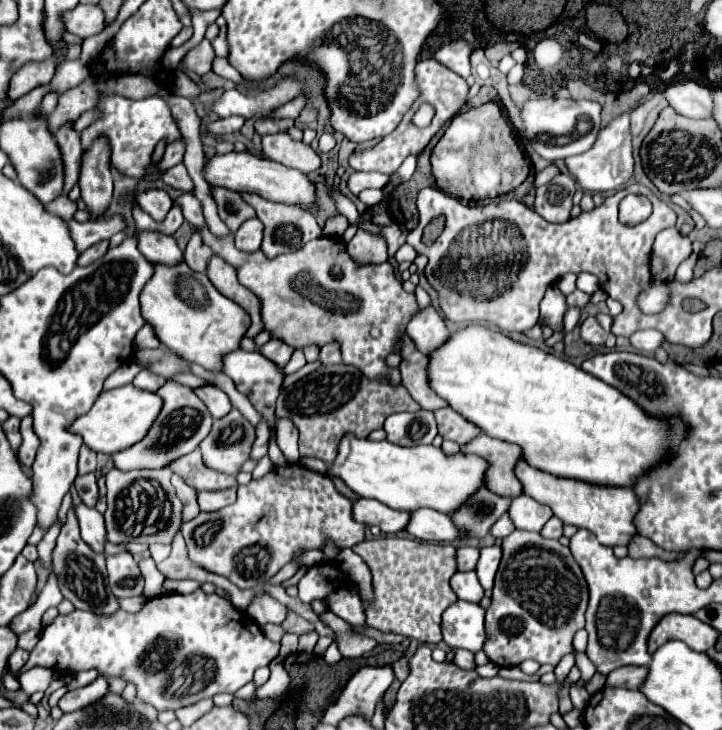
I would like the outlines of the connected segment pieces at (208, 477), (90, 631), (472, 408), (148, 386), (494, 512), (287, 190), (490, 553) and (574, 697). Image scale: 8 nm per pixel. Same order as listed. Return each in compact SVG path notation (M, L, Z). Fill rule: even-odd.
M199 449L189 453L187 457L179 457L169 465L169 469L185 479L187 485L195 487L197 491L217 491L217 489L227 489L237 485L233 475L223 475L217 471L211 471L203 465Z
M197 589L189 595L171 593L155 597L147 601L139 613L119 609L109 617L101 617L75 609L67 615L57 615L55 621L41 631L39 643L19 673L31 667L47 667L61 673L97 669L105 677L119 675L125 681L133 681L137 697L157 711L175 711L217 693L235 693L253 679L257 667L269 665L277 655L279 643L269 641L251 617L231 607L223 597ZM159 651L169 653L171 663L163 657L151 665L149 655ZM183 663L191 663L185 665L185 685L173 681L175 669L183 667Z
M483 325L461 327L441 349L429 353L429 385L451 409L467 417L467 421L483 429L483 433L519 445L523 449L523 459L531 467L597 485L631 487L637 475L667 459L685 437L685 425L677 419L667 421L649 417L615 387L591 377L573 363L539 347L513 341L501 331L491 331Z
M141 371L135 379L133 379L133 385L135 387L141 387L141 389L145 389L145 391L155 391L155 389L159 389L159 385L163 385L165 383L165 379L163 377L157 377L157 375L153 375L151 371Z
M481 489L481 493L475 493L473 501L467 501L465 509L457 509L455 515L449 517L459 525L459 529L463 529L463 533L467 531L469 537L483 539L493 523L507 513L509 505L509 497L495 497L495 493Z
M231 151L227 155L213 155L209 161L203 165L203 177L209 183L209 187L225 187L231 191L247 191L247 193L257 193L265 199L279 201L279 203L295 203L301 207L307 207L315 201L315 187L313 183L297 169L287 169L275 161L257 157L253 153L237 153Z
M491 545L491 547L481 549L481 557L477 563L477 575L487 593L493 589L493 577L497 573L499 561L501 561L501 545Z
M572 686L569 692L573 706L581 710L585 709L590 700L590 694L586 691L586 689Z

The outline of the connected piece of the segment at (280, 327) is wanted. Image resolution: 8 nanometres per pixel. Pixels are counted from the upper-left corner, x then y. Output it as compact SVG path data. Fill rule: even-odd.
M183 193L175 203L183 207L185 219L203 231L205 245L233 265L239 283L259 297L263 329L271 333L271 339L281 339L293 349L305 349L307 345L323 347L335 341L341 347L345 365L357 367L369 379L387 375L395 385L401 383L399 369L387 367L385 357L395 353L411 313L419 307L415 295L401 287L391 263L359 265L347 253L347 243L339 237L319 237L297 251L273 259L261 251L249 255L235 249L231 233L217 237L207 229L203 205L193 193Z

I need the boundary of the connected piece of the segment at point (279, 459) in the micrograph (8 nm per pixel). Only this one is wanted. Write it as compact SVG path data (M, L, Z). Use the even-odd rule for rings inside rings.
M275 427L271 429L271 437L269 437L269 459L273 461L273 465L285 465L287 463L287 459L283 457L283 453L281 453L281 449L277 447L277 443L275 443Z

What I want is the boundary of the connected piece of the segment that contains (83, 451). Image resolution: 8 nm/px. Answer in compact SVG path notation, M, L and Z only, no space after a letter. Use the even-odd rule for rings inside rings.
M82 445L79 451L78 475L95 472L95 452L86 445Z

